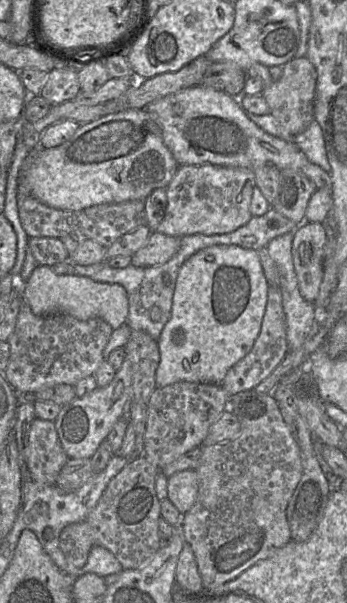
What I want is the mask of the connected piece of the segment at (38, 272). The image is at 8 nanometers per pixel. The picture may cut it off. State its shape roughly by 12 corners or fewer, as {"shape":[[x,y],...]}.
{"shape":[[38,265],[19,286],[36,315],[127,324],[120,284]]}

